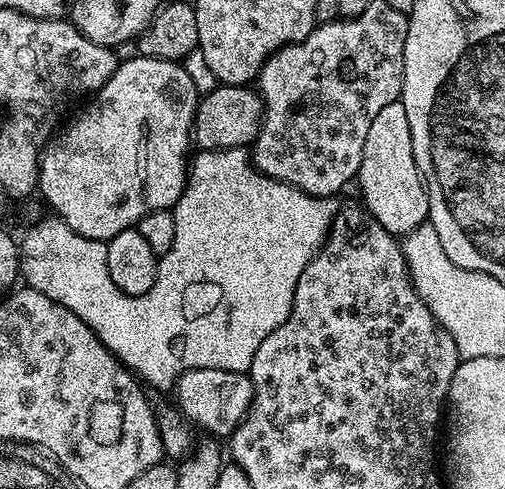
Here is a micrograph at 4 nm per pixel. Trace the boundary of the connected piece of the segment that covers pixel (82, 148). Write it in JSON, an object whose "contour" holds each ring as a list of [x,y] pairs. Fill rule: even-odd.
{"contour":[[[133,55],[130,61],[122,60],[118,64],[117,70],[103,83],[103,87],[88,102],[89,110],[81,113],[69,126],[64,126],[65,133],[58,132],[45,146],[45,152],[41,154],[41,175],[39,178],[39,193],[45,196],[45,201],[50,205],[52,212],[71,227],[80,237],[91,239],[95,243],[107,243],[119,231],[131,229],[136,226],[143,215],[147,215],[151,209],[172,210],[178,199],[183,195],[185,182],[189,176],[189,166],[191,164],[191,134],[193,131],[193,120],[197,114],[197,103],[199,94],[195,83],[191,83],[191,75],[187,75],[184,64],[175,61],[164,61],[163,59],[151,59]]]}

